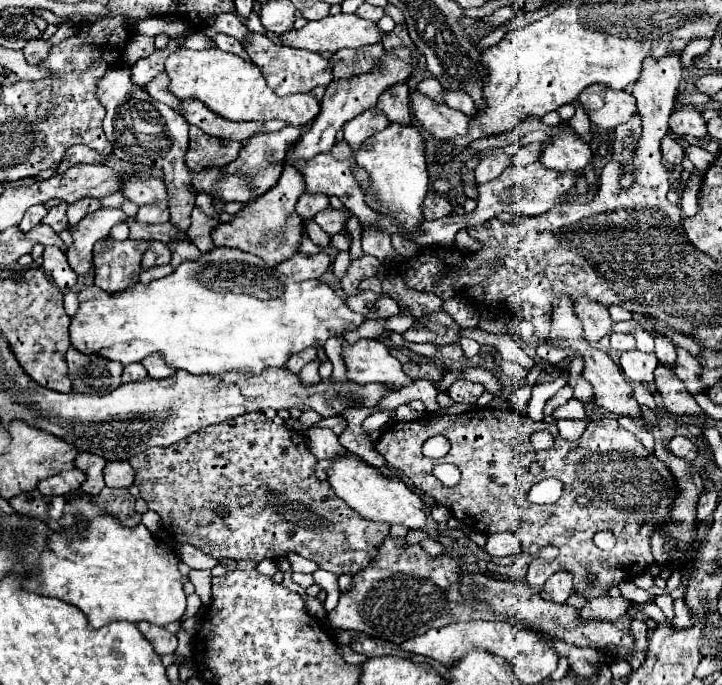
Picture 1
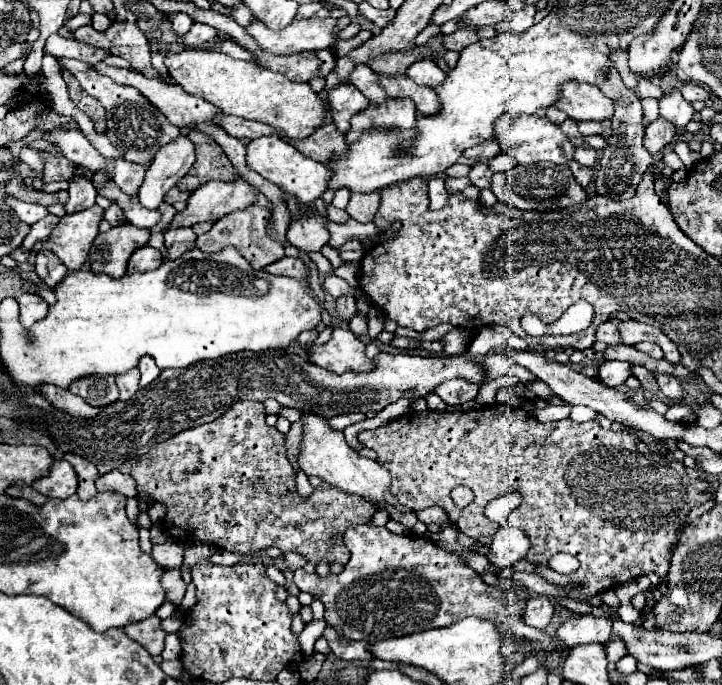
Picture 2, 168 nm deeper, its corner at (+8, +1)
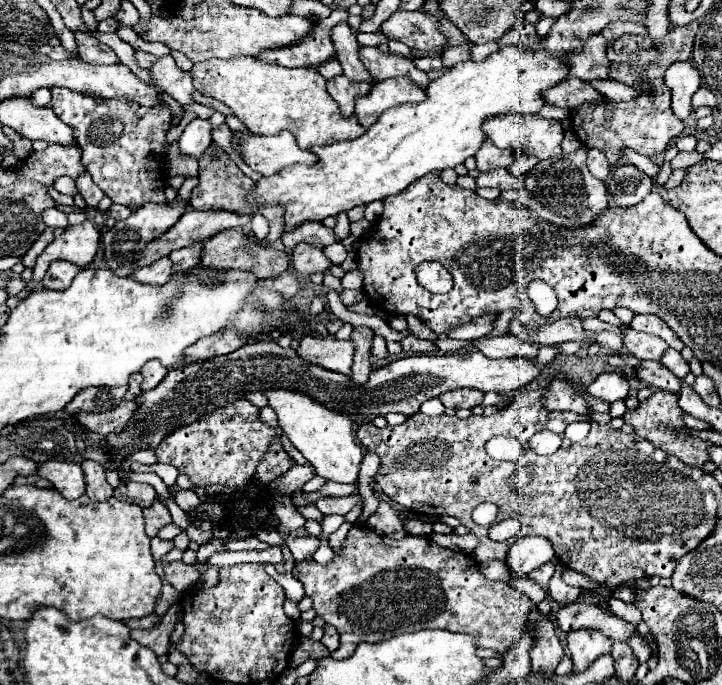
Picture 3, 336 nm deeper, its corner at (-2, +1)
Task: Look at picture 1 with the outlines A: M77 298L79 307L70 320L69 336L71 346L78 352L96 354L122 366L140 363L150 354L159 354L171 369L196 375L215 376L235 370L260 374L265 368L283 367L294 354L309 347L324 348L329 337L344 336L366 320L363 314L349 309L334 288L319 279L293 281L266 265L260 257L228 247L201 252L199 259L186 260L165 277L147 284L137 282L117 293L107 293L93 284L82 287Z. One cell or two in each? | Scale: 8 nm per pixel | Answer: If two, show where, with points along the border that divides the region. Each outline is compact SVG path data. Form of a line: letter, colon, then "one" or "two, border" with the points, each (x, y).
A: one

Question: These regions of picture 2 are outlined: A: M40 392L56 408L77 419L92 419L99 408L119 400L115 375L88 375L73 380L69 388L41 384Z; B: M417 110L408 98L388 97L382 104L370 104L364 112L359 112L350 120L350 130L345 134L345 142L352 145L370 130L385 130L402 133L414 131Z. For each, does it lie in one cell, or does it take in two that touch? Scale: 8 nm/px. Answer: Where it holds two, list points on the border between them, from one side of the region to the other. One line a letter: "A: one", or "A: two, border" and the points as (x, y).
A: two, border (68, 388), (83, 398), (98, 409)
B: one

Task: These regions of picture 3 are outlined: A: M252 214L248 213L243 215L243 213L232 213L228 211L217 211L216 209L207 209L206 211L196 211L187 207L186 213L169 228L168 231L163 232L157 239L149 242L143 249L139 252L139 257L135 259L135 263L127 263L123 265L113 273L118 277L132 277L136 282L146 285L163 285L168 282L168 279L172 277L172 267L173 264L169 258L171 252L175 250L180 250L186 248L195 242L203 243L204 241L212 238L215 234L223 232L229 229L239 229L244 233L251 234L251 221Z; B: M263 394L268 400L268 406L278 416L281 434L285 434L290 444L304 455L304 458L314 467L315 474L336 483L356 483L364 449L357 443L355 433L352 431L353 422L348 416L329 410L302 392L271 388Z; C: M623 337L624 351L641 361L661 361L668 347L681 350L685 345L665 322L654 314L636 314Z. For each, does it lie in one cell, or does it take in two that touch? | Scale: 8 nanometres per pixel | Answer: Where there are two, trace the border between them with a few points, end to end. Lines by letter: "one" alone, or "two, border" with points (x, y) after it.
A: two, border (168, 257), (160, 257), (148, 265), (138, 267), (131, 276)
B: one
C: two, border (628, 327), (657, 335), (669, 346)

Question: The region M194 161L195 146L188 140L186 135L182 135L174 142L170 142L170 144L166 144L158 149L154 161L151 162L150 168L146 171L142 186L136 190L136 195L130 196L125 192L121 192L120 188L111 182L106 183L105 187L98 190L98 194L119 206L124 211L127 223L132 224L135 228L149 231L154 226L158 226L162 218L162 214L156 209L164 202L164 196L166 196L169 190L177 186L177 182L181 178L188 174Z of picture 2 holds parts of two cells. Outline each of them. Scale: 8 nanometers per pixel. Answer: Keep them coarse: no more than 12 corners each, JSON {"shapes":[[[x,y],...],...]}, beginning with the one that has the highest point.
{"shapes":[[[186,135],[159,148],[136,190],[156,210],[188,174],[195,146]],[[111,182],[98,190],[124,211],[127,223],[149,231],[162,214],[148,210],[137,195],[121,192]]]}

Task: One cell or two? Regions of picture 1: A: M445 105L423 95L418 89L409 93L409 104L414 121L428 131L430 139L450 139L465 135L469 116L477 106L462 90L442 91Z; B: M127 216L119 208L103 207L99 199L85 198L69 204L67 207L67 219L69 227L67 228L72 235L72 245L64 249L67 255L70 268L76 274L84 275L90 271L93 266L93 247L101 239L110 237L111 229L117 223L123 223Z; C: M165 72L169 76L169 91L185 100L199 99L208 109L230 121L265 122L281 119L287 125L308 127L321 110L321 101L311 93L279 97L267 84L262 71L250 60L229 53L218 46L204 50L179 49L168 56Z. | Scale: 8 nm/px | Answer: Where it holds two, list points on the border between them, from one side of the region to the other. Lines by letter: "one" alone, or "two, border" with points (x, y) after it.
A: two, border (445, 104), (461, 110), (468, 116)
B: two, border (102, 207), (100, 206), (96, 210), (89, 212), (76, 224), (69, 226)
C: one

